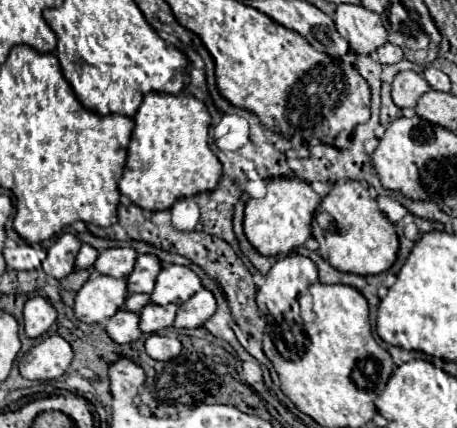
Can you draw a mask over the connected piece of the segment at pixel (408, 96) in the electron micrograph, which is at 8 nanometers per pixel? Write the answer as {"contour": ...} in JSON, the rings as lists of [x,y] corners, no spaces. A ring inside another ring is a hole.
{"contour":[[[400,71],[392,81],[392,99],[400,109],[414,109],[418,97],[426,91],[430,91],[430,85],[416,71]]]}

